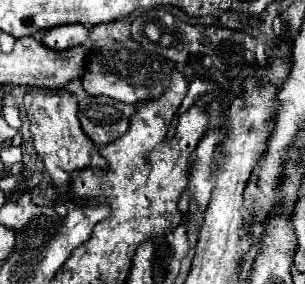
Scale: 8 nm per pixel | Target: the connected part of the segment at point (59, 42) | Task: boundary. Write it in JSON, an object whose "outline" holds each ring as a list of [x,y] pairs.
{"outline":[[[74,23],[68,27],[48,29],[46,35],[42,37],[42,43],[48,43],[48,47],[52,47],[54,51],[64,51],[64,49],[86,43],[86,39],[88,39],[88,29],[80,23]]]}

